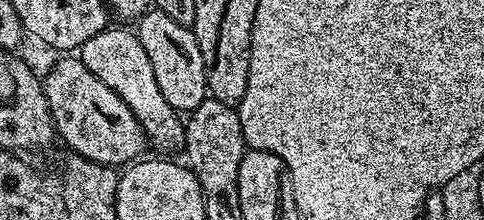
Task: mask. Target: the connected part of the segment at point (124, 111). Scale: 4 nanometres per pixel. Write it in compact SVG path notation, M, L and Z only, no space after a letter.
M60 58L42 83L57 137L65 140L75 155L95 163L119 166L135 161L143 153L140 151L146 148L146 137L138 118L130 114L130 106L102 78L94 78L79 58Z

